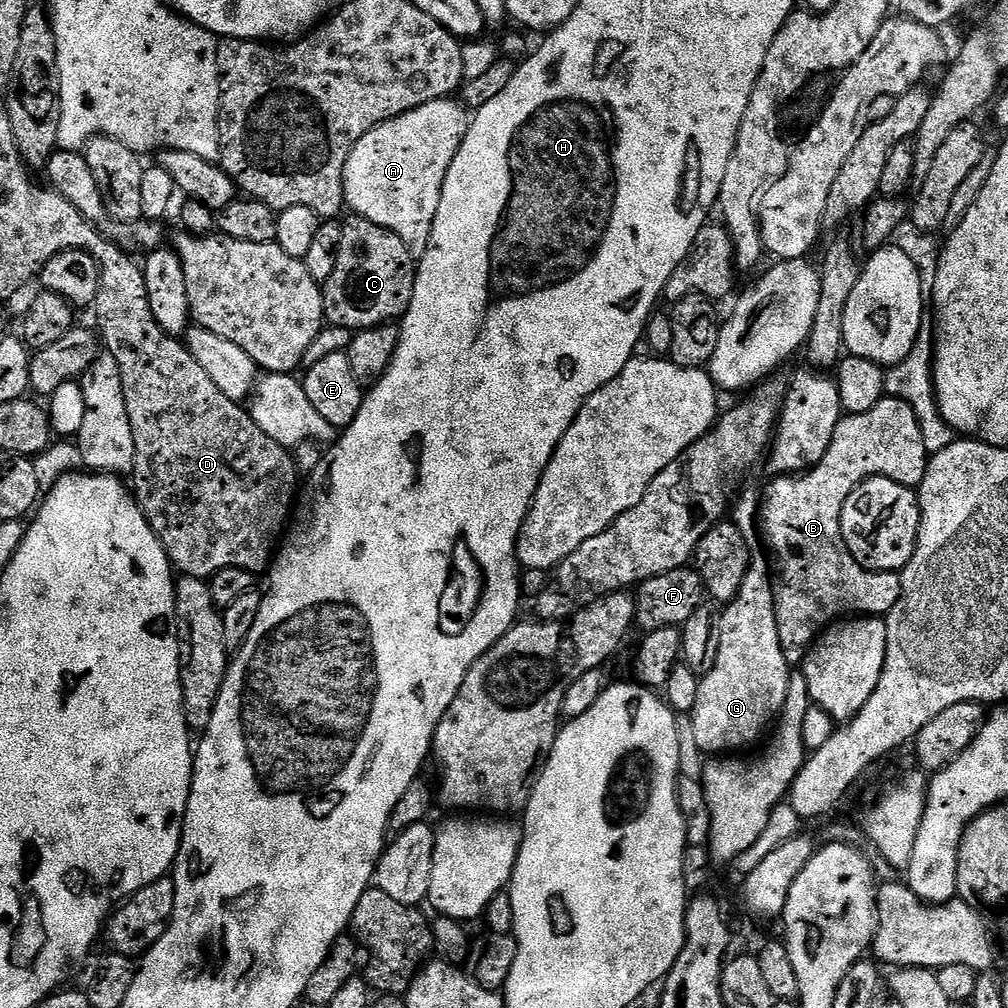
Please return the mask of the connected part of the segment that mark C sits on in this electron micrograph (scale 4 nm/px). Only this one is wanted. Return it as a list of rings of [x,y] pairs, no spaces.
[[[353,215],[351,219],[343,221],[338,266],[322,284],[324,319],[328,324],[353,330],[399,321],[414,294],[417,261],[398,234],[362,216]]]

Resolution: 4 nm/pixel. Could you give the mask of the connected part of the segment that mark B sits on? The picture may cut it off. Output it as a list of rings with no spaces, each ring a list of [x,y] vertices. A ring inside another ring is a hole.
[[[885,395],[874,410],[866,410],[866,414],[845,415],[840,419],[834,430],[834,438],[830,438],[830,450],[822,454],[822,460],[813,468],[791,476],[769,479],[768,489],[762,492],[762,536],[768,539],[767,551],[774,561],[772,593],[776,599],[778,638],[788,664],[803,665],[804,655],[808,653],[813,640],[829,624],[853,614],[883,617],[900,601],[900,578],[897,573],[868,572],[854,562],[842,538],[842,506],[846,506],[846,498],[850,498],[852,491],[872,476],[885,476],[899,484],[919,486],[928,469],[929,459],[914,410],[910,410],[906,402]]]

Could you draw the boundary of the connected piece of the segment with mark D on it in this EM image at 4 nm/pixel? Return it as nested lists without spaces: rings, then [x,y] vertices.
[[[72,212],[70,218],[72,219],[71,247],[93,256],[100,267],[100,289],[94,305],[97,324],[95,324],[95,327],[98,329],[98,335],[106,352],[113,355],[115,361],[118,362],[118,371],[121,374],[126,413],[129,414],[130,429],[133,431],[134,450],[136,451],[136,465],[130,475],[130,484],[134,489],[134,495],[136,501],[140,504],[140,509],[150,522],[154,534],[162,542],[166,554],[172,559],[173,569],[177,573],[193,576],[199,580],[208,580],[214,574],[218,574],[218,570],[230,570],[231,568],[250,570],[257,574],[263,573],[263,568],[265,567],[265,571],[273,563],[282,543],[282,537],[289,527],[290,517],[294,512],[294,501],[298,496],[298,484],[296,488],[298,473],[296,463],[292,461],[292,452],[287,448],[278,446],[278,442],[274,442],[274,438],[269,438],[263,432],[262,426],[258,426],[258,422],[254,422],[251,411],[243,403],[226,398],[226,394],[222,394],[222,390],[218,390],[218,385],[210,378],[210,374],[206,374],[206,370],[202,370],[198,358],[194,358],[194,354],[190,354],[188,345],[183,339],[166,334],[162,330],[162,326],[158,326],[158,322],[154,318],[154,310],[150,310],[150,298],[146,294],[146,278],[144,277],[143,267],[137,261],[135,264],[124,253],[127,251],[121,245],[105,235],[95,224],[90,223],[85,216]]]

